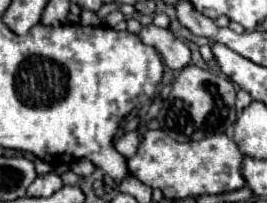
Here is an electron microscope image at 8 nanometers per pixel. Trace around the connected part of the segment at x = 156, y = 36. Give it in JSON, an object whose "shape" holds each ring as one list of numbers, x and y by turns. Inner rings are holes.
{"shape":[[148,24,140,32,140,40,156,48,162,54,166,66,172,70,182,70,184,66,190,64,192,56,190,48,180,38,176,38,168,28,158,28,154,24]]}

